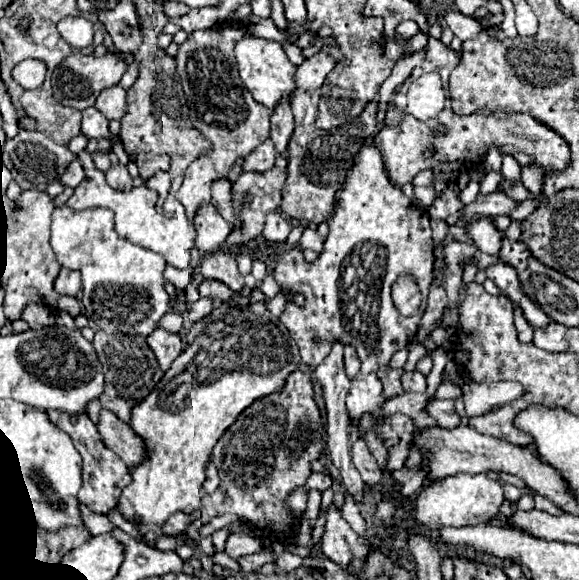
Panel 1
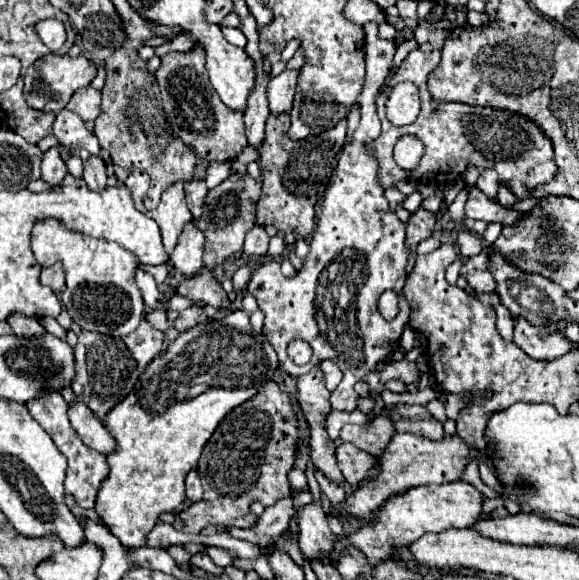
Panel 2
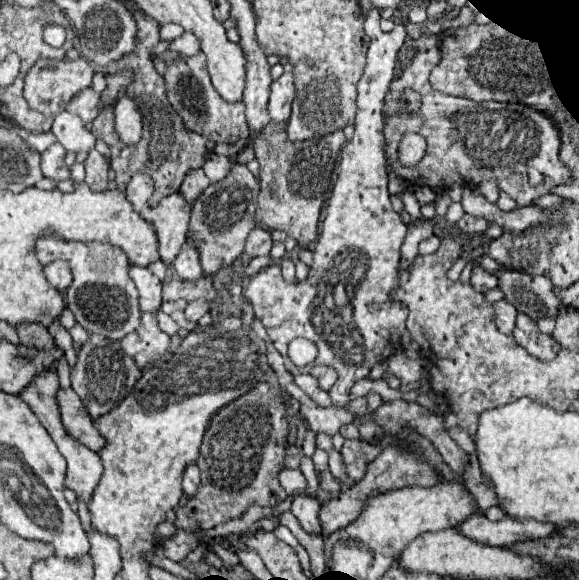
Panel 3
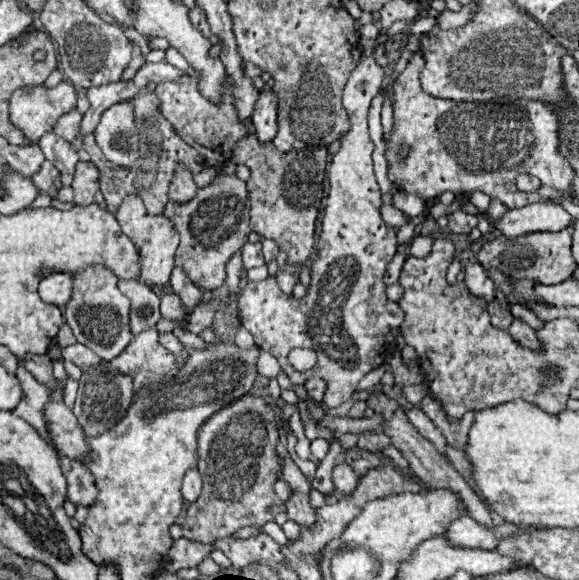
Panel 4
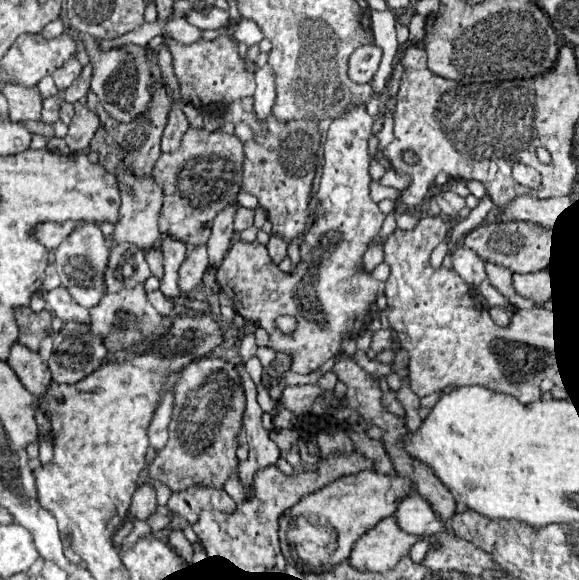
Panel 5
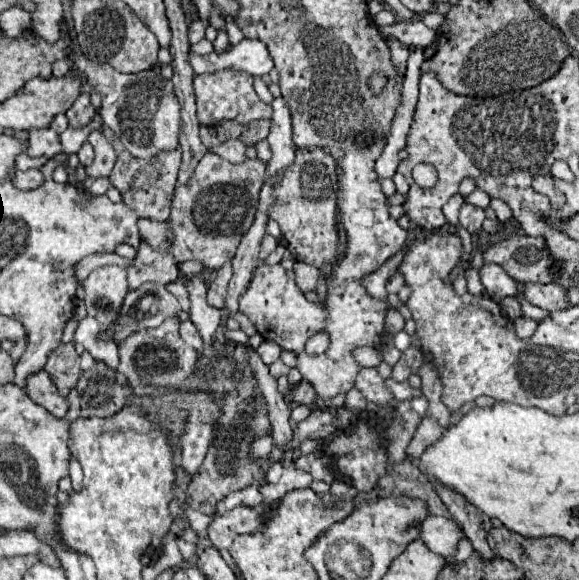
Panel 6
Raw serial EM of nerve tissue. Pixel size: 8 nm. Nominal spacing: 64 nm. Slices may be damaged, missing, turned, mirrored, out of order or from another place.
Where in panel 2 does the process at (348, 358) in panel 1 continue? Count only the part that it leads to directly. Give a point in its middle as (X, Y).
(333, 375)

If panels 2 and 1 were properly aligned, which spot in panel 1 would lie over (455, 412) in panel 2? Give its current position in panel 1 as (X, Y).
(472, 406)

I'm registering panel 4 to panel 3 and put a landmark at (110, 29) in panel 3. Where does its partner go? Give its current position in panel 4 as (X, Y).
(93, 46)

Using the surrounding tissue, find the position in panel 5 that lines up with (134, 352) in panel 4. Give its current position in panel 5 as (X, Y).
(113, 303)

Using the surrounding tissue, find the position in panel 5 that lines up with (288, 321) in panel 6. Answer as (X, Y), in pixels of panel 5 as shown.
(264, 296)

